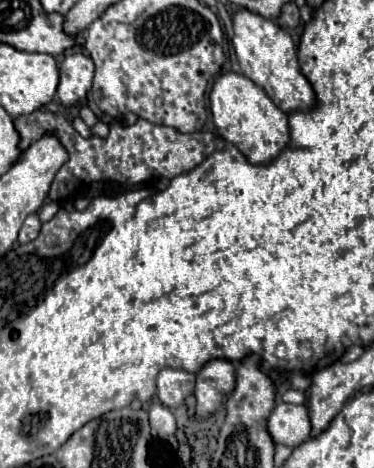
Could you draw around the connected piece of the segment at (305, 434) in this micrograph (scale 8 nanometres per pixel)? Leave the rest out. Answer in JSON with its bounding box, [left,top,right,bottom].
[267,403,311,449]

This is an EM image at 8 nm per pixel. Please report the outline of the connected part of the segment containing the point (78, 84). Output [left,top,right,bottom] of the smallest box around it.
[57,51,93,105]

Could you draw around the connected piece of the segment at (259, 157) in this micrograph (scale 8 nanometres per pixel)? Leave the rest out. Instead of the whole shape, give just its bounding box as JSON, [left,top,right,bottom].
[209,71,289,165]

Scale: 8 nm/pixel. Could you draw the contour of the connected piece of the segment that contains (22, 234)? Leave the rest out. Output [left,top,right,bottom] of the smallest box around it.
[19,213,41,243]

